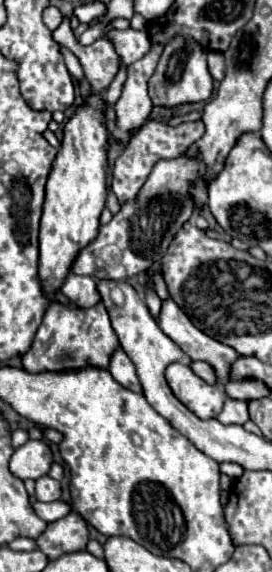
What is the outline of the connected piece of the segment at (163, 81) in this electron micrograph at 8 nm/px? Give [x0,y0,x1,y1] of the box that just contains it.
[149,38,213,108]

